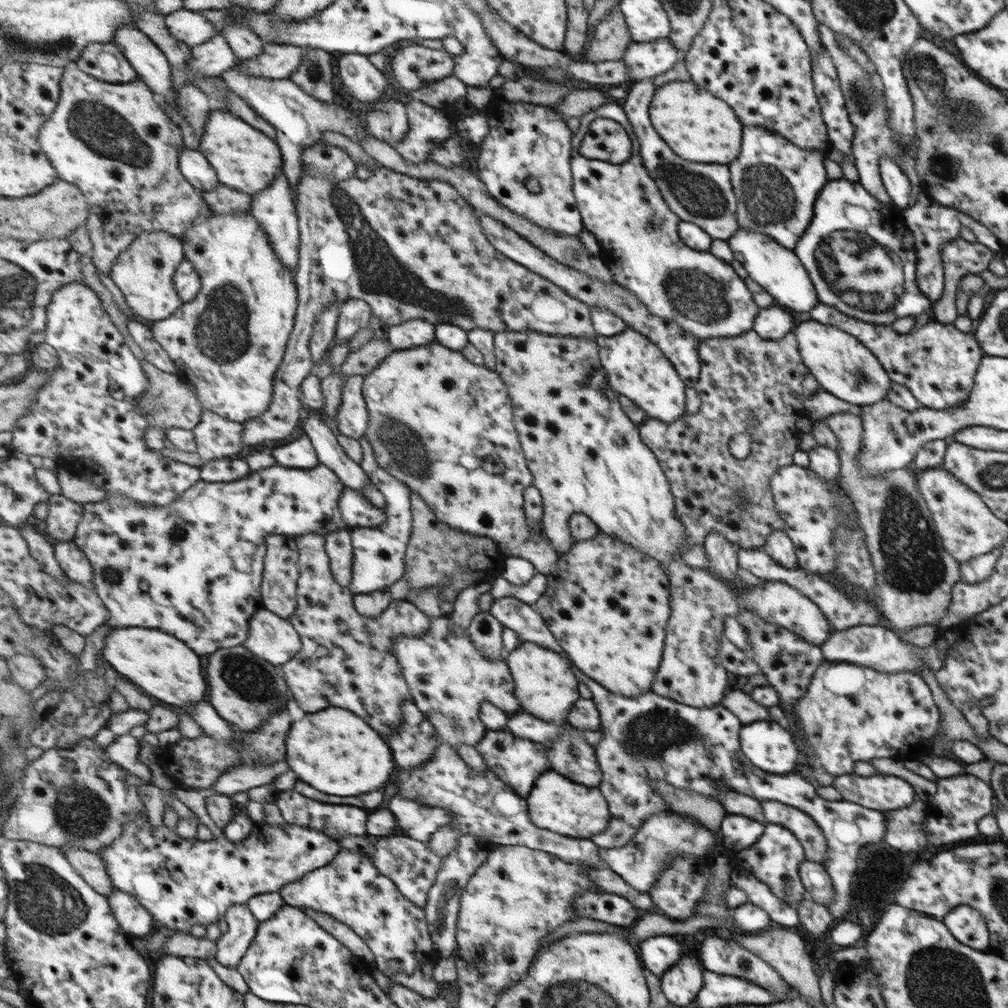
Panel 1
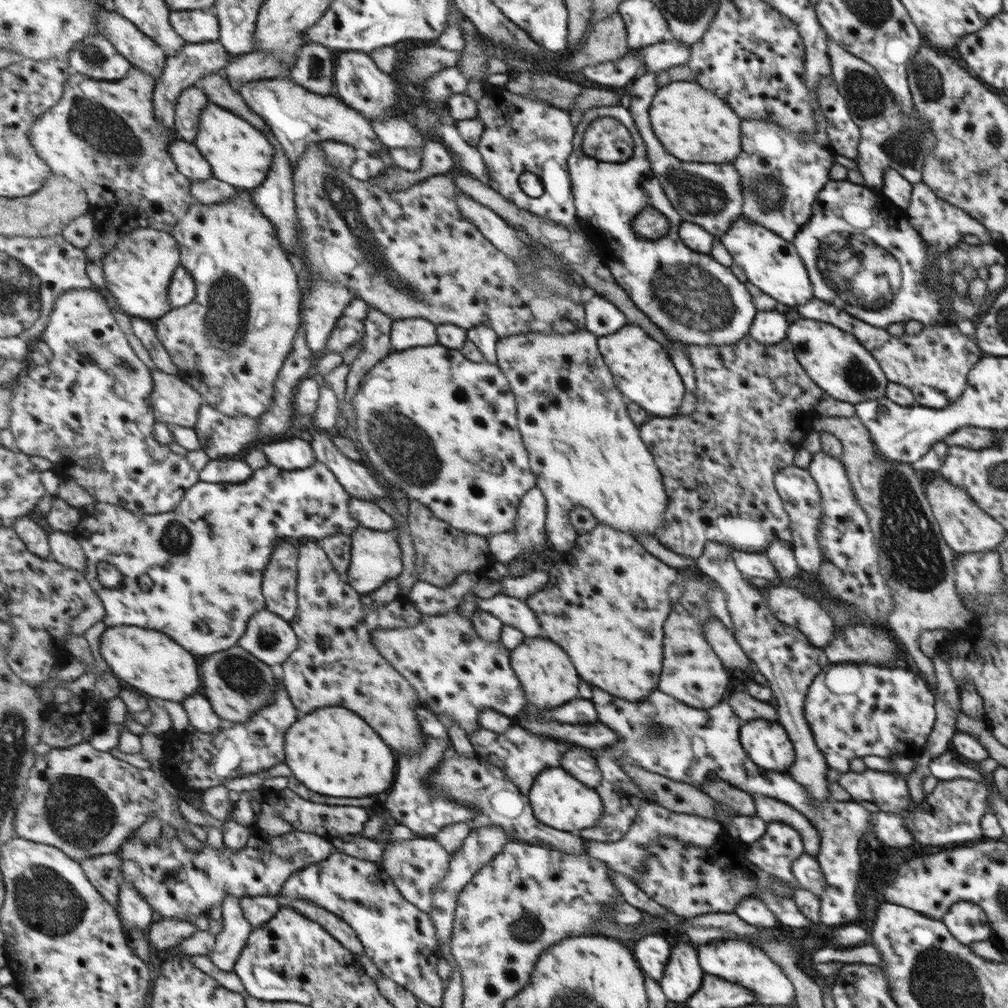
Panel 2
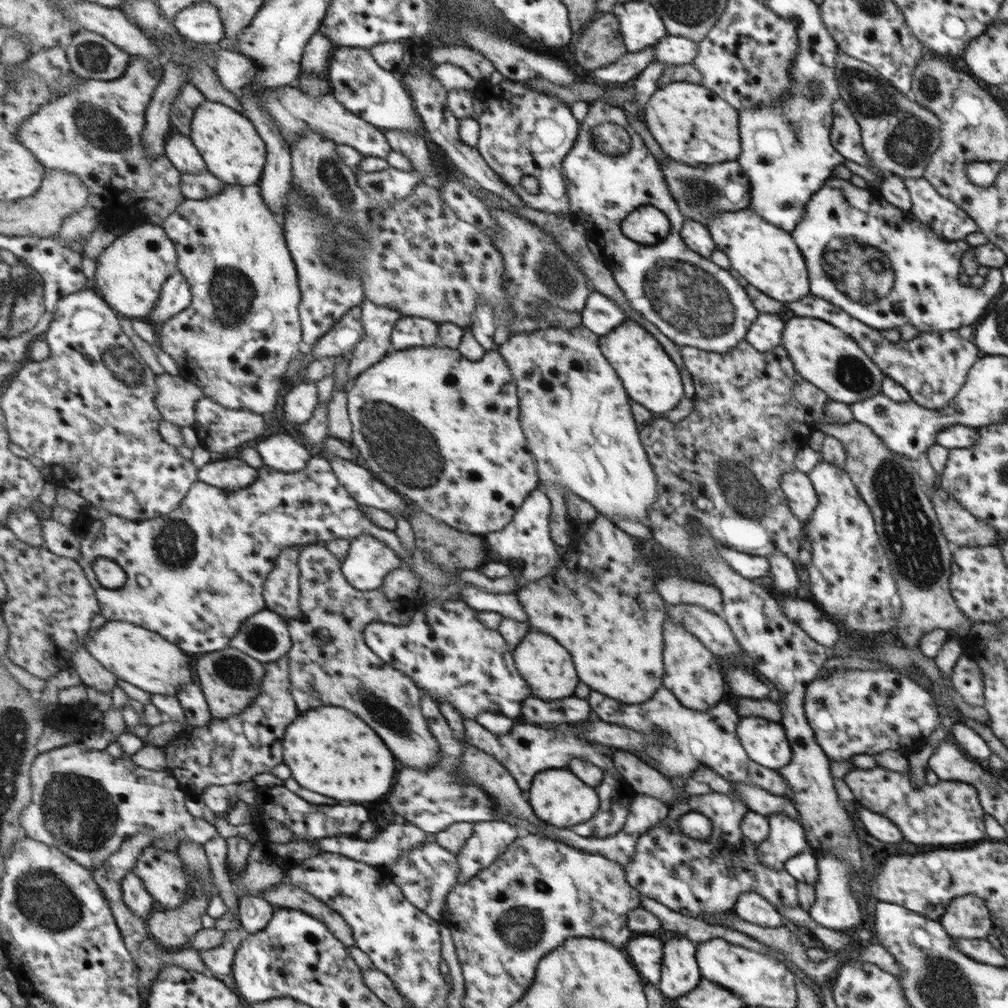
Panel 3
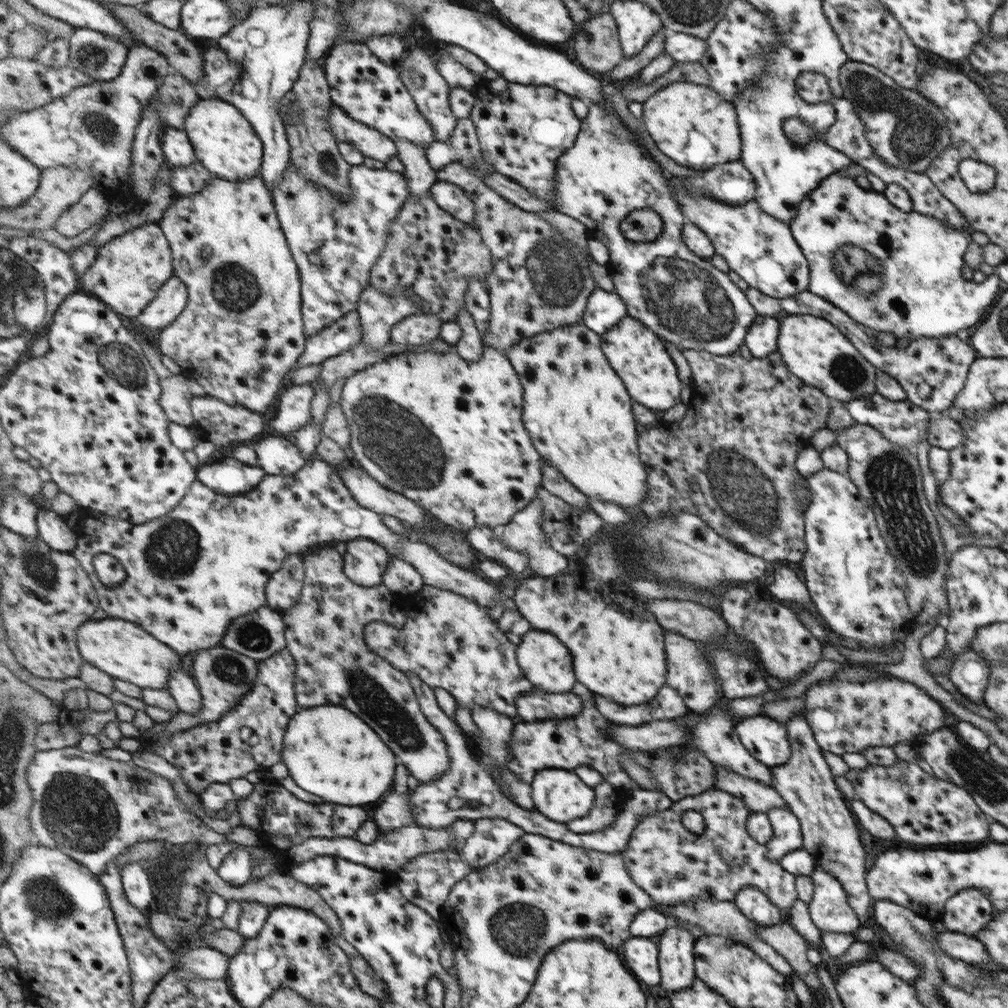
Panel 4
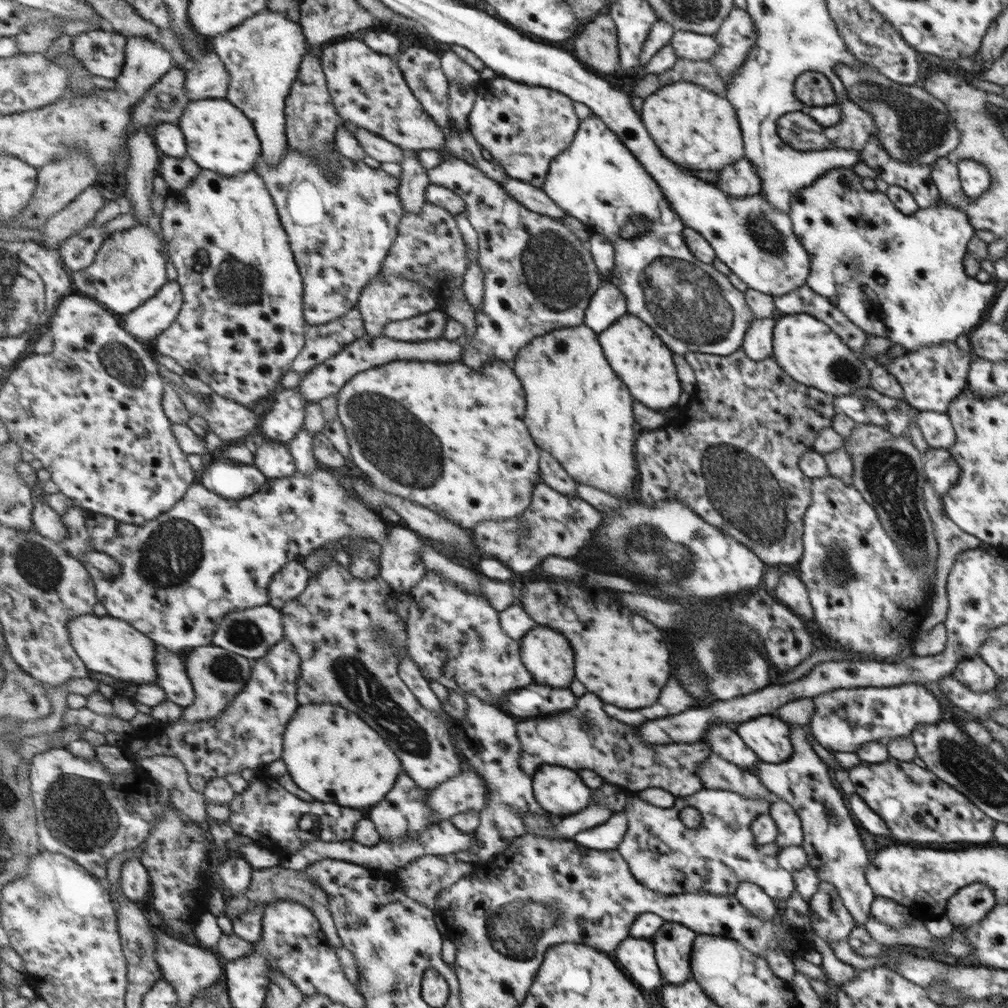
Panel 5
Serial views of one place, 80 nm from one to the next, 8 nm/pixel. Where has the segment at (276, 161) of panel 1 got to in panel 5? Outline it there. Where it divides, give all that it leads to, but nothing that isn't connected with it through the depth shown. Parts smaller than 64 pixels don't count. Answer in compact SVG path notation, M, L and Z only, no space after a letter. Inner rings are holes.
M225 99L192 100L181 117L181 130L187 139L188 156L201 169L224 176L238 176L255 170L262 155L262 141L255 130L254 121L238 105Z

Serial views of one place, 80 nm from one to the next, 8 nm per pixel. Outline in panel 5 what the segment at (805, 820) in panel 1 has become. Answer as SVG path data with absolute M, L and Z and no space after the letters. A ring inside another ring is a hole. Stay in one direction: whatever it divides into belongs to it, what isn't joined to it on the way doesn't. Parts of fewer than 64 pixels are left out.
M714 754L702 763L697 776L702 782L702 789L726 789L745 797L767 800L769 803L775 800L775 796L767 790L757 776Z

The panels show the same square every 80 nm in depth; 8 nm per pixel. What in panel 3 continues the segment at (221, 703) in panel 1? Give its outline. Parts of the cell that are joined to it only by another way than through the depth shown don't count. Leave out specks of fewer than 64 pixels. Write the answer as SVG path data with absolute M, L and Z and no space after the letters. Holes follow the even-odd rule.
M229 646L223 651L208 653L197 658L199 662L195 666L196 679L206 694L214 719L227 719L243 713L262 693L267 670L265 664L253 656Z

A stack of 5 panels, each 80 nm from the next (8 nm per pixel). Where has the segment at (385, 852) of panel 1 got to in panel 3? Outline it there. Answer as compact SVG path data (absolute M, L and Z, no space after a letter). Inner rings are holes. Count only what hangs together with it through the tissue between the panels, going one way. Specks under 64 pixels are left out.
M436 840L427 841L413 850L405 851L388 871L399 888L402 888L407 900L423 909L434 920L440 921L443 918L441 914L446 909L447 895L453 890L460 873L458 855Z

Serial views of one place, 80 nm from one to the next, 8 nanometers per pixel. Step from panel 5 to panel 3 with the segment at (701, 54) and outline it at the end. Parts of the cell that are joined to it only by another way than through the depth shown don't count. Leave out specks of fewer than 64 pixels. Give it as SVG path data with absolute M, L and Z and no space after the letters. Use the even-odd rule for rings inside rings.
M668 33L665 38L659 39L658 43L654 44L653 60L665 66L689 64L697 52L697 47L697 42Z

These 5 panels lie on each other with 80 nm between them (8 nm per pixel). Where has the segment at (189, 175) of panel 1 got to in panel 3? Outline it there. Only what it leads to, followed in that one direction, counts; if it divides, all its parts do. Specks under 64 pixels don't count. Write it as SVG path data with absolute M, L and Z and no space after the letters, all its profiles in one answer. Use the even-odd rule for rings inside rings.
M174 131L169 135L166 155L182 174L197 175L208 170L192 138L185 134Z

